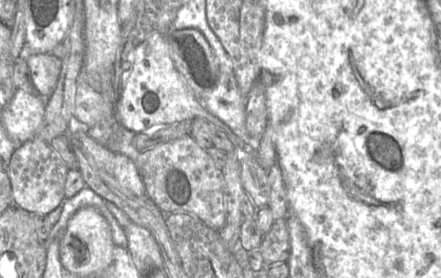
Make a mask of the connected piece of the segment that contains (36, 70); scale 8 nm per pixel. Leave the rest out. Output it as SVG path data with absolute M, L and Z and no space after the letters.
M51 53L28 56L26 63L35 89L43 98L54 93L62 70L63 59Z

